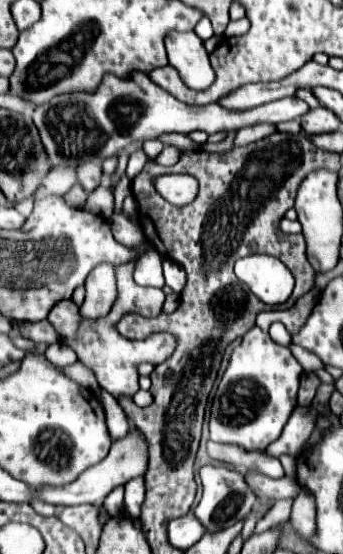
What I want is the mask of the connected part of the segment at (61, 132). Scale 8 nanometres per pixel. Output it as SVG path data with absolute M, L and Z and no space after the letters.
M135 72L129 78L105 76L99 90L93 94L75 92L55 96L51 102L37 106L33 112L33 122L41 134L41 142L49 154L51 166L65 164L75 168L89 158L115 156L119 150L129 148L133 140L149 140L165 132L189 134L193 130L203 130L213 134L221 130L241 130L261 122L279 124L301 118L305 110L309 110L309 106L299 98L281 98L277 102L267 102L265 106L241 112L227 110L219 104L187 106L153 84L147 74Z

